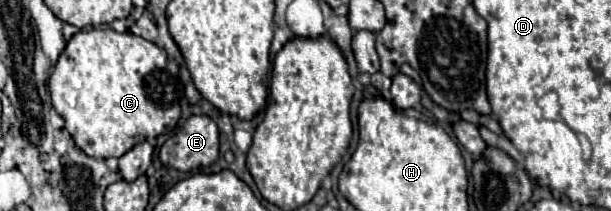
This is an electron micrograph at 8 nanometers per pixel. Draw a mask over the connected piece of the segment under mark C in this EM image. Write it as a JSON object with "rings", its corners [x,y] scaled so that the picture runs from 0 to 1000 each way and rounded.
{"rings":[[[147,133],[131,142],[111,190],[88,313],[88,341],[82,351],[79,427],[88,521],[108,578],[105,607],[137,730],[151,749],[196,749],[226,673],[249,664],[262,635],[278,635],[288,607],[295,569],[298,436],[288,427],[288,389],[275,389],[275,370],[288,379],[282,351],[291,351],[291,303],[252,199],[242,199],[213,152],[196,161],[183,133]]]}

